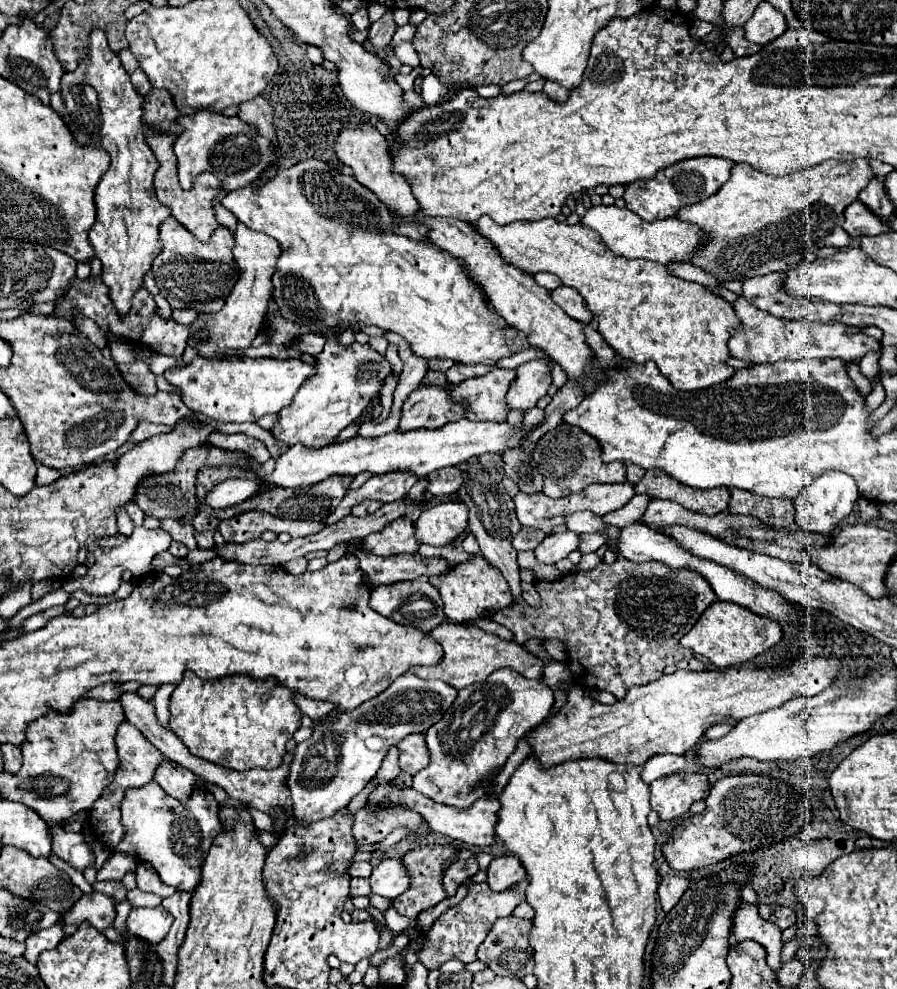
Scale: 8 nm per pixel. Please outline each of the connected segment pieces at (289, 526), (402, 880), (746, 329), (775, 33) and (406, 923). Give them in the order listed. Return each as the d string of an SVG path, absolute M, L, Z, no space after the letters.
M248 511L230 521L220 521L218 531L230 543L246 543L258 539L264 531L288 533L290 537L304 537L316 533L324 525L318 521L286 521L274 515L264 515L264 511Z
M386 859L374 867L370 883L372 883L372 893L394 901L410 887L410 875L402 859Z
M738 297L734 303L734 311L740 319L742 329L732 329L728 339L728 351L732 357L750 361L750 363L776 363L782 359L828 359L838 357L846 365L860 363L860 359L870 351L880 351L880 341L864 335L858 327L850 327L838 321L794 321L794 319L778 319L762 309L750 305L744 297Z
M766 1L760 3L760 7L754 11L752 19L744 25L744 29L748 41L766 45L776 37L780 37L788 29L788 25L786 25L786 17Z
M388 907L384 913L384 921L386 921L386 925L392 929L392 933L400 933L400 931L404 931L404 929L410 929L410 927L416 927L416 921L412 921L412 919L406 919L406 917L402 917L394 907Z

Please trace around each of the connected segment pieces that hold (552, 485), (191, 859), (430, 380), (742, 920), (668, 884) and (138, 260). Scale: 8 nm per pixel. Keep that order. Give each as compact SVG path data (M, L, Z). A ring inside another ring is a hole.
M558 425L548 431L532 449L532 457L540 471L544 471L544 493L548 497L568 497L572 493L582 491L592 483L624 483L626 469L622 461L604 463L600 457L600 445L588 433L580 431L572 425Z
M150 781L142 789L126 793L122 803L122 823L126 833L116 851L130 853L136 859L148 859L160 879L178 891L194 891L200 885L200 859L206 857L214 835L220 831L218 803L210 791L200 785L196 787L196 795L182 805L173 797L164 795L156 781Z
M429 370L424 379L422 379L420 385L436 385L444 387L446 383L448 382L445 373Z
M740 901L738 909L732 917L732 935L736 941L752 939L762 943L768 953L768 965L778 971L780 969L780 951L782 951L782 931L774 927L774 923L760 917L756 905Z
M662 877L658 885L658 901L664 913L668 913L688 889L688 881L684 877Z
M102 29L90 31L88 53L80 65L62 77L60 89L52 95L52 109L64 119L80 145L92 145L110 153L110 169L96 187L98 217L90 229L90 243L96 257L102 261L102 281L110 289L110 299L120 317L130 311L132 295L142 287L144 275L152 267L154 257L162 249L158 227L170 217L170 207L156 199L152 181L160 167L152 149L144 141L142 95L130 83L118 55L108 47ZM84 71L104 71L104 85L96 89L86 81Z

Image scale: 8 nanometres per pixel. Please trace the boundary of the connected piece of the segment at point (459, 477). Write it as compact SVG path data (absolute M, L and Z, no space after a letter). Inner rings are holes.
M444 467L444 471L434 471L426 479L428 479L426 493L442 497L442 495L452 495L464 481L464 475L458 467Z

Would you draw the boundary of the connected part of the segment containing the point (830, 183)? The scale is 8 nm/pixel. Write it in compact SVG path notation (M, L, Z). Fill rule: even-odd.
M832 159L808 171L784 177L770 177L738 163L716 195L692 207L684 207L676 215L700 225L700 229L710 235L708 243L692 259L692 265L702 267L718 281L744 281L784 271L788 263L800 263L806 253L816 253L824 245L824 229L828 229L826 245L848 245L852 239L848 239L842 229L844 209L858 199L858 193L874 177L876 173L864 159L852 163Z

